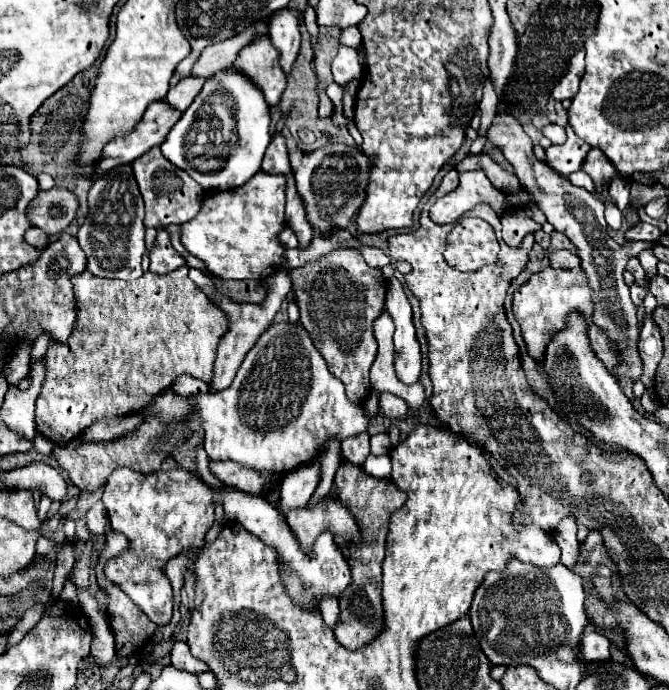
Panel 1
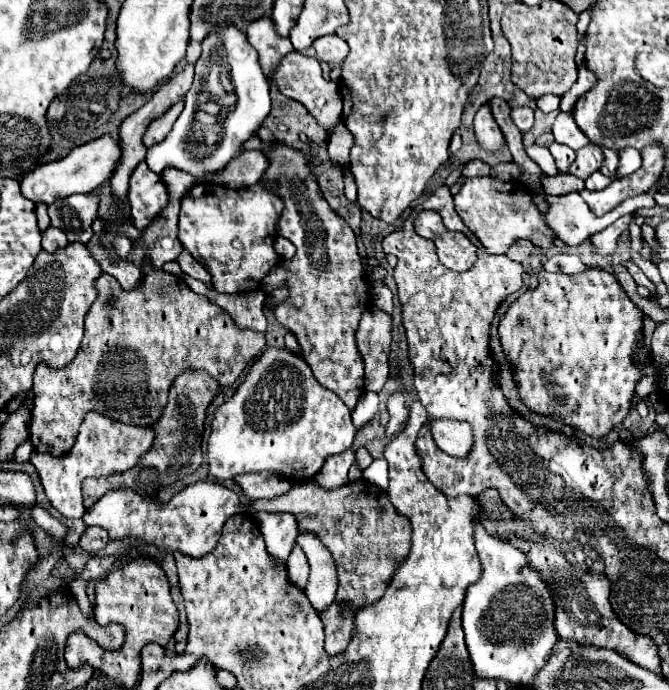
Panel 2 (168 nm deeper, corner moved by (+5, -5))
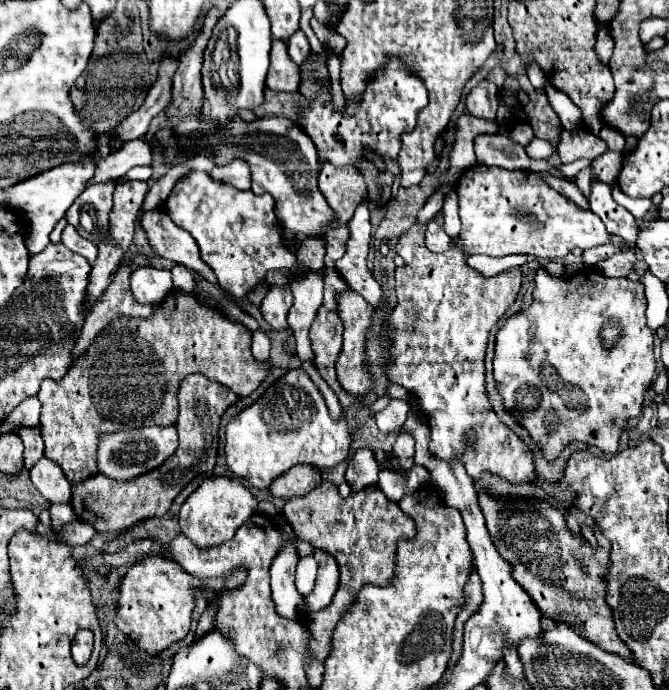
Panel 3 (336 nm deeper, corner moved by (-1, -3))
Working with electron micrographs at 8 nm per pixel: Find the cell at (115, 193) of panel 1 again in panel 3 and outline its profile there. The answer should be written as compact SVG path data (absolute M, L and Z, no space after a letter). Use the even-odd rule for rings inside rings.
M142 267L132 273L132 295L138 303L162 301L172 289L172 277L166 269Z

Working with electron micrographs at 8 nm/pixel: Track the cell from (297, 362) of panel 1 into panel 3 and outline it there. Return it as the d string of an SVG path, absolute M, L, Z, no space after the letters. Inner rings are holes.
M292 369L268 387L264 397L230 419L226 427L226 467L256 489L268 489L278 475L294 465L336 467L348 459L350 443L346 419L332 421L324 397L308 373Z

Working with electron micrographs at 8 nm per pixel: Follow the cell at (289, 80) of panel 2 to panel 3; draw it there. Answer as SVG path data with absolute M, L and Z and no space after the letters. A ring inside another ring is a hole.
M272 41L266 87L272 91L296 91L300 87L300 67L292 63L284 41Z

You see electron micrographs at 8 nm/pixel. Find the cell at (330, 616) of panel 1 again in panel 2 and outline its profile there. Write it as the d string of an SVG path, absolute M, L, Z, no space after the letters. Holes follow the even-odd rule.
M300 531L298 533L298 545L304 549L308 563L310 563L310 579L306 585L306 595L314 609L324 611L336 595L336 569L334 561L328 553L328 549L320 543L320 539L314 533Z

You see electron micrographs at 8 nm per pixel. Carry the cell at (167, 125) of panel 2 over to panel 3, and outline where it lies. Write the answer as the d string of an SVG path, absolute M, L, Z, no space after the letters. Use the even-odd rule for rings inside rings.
M146 139L126 141L120 151L98 159L98 167L94 169L94 179L90 179L90 185L114 181L136 165L150 165L152 157L154 147Z

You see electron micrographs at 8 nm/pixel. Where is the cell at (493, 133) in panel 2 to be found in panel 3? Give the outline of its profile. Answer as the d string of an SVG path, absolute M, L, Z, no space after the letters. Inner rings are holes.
M490 81L478 83L466 97L468 113L484 117L484 119L496 119L496 109L498 109L496 91L498 91L498 87Z

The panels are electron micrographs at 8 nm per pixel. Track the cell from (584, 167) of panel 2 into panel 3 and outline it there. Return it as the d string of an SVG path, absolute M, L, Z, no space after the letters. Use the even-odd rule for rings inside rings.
M582 125L576 133L562 129L560 135L560 145L558 145L558 155L562 159L562 163L570 163L574 159L596 159L606 151L606 143L602 143L602 139L598 139L596 135L592 135L590 131L586 131L586 127Z

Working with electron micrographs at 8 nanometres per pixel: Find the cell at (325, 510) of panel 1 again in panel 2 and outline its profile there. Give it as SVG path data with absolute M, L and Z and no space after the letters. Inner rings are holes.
M298 543L292 547L292 553L288 555L286 565L288 565L288 571L290 571L290 579L292 579L292 583L296 583L298 587L304 589L304 585L306 585L306 571L308 571L308 565L306 565L304 551L300 549Z

